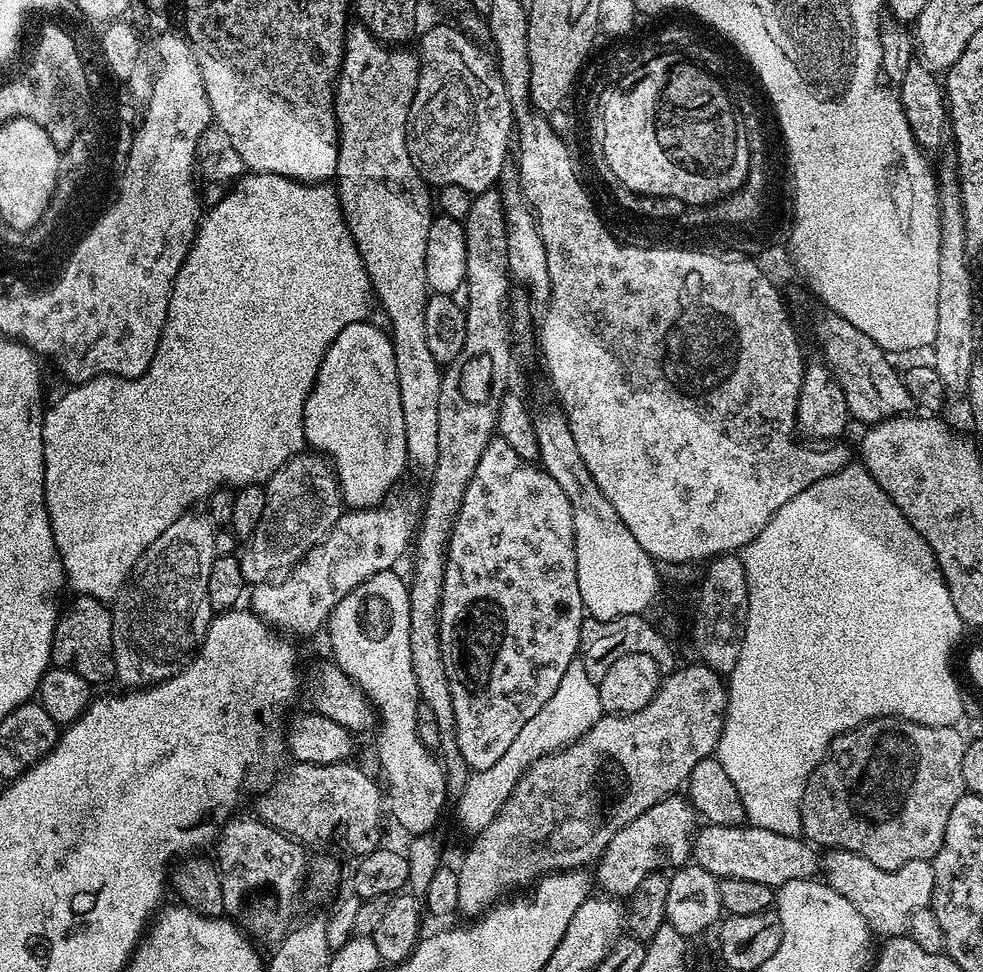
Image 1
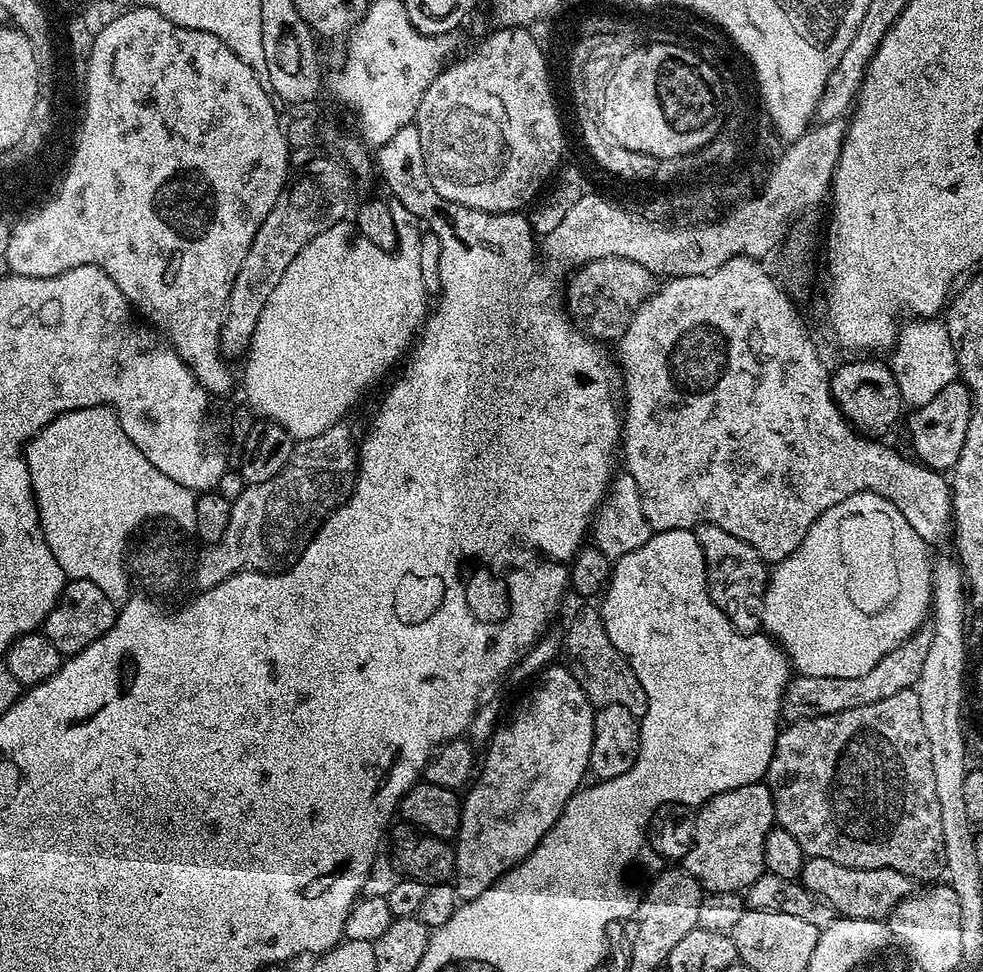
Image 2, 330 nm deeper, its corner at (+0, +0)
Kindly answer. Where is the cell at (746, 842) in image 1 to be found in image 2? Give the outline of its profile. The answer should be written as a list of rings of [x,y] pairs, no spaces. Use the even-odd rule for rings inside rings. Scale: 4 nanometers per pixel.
[[[813,856],[804,861],[802,883],[811,896],[829,904],[833,913],[850,919],[884,920],[891,917],[900,903],[914,892],[912,877],[896,870],[838,866],[838,862],[830,862],[830,858]]]

